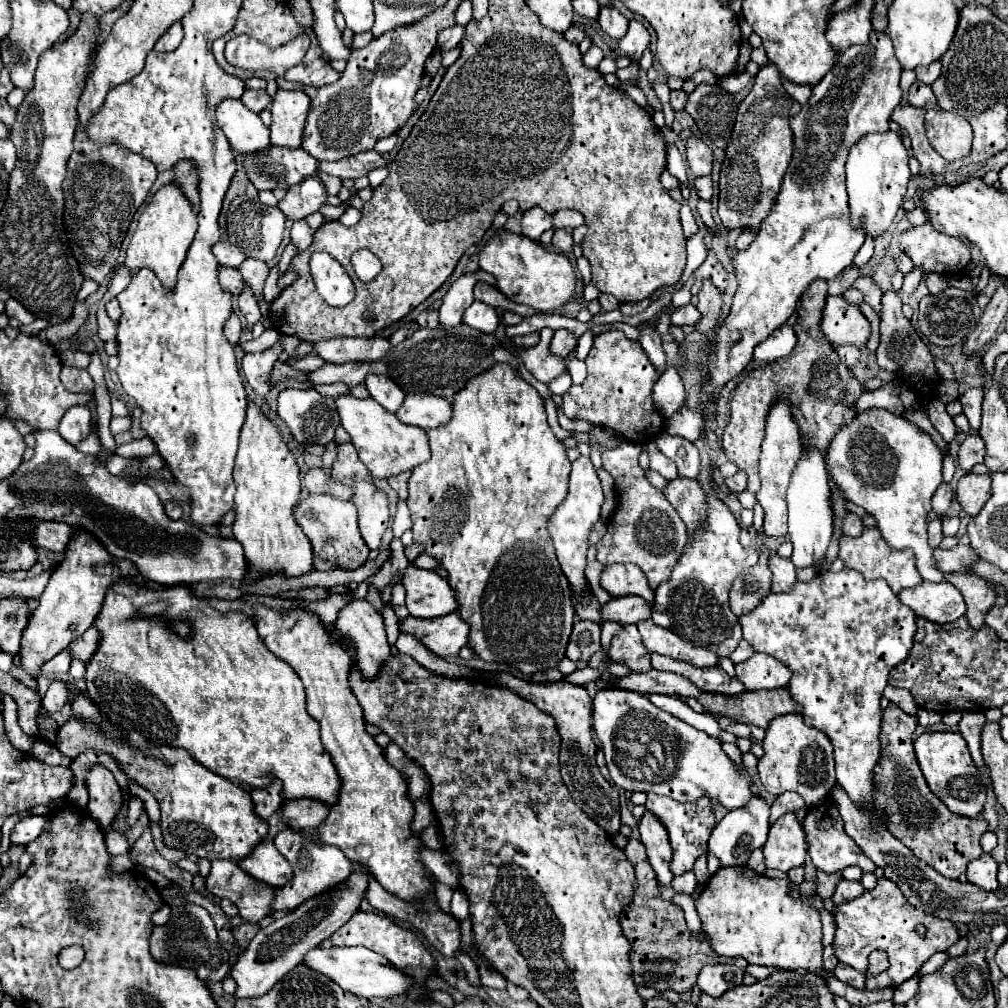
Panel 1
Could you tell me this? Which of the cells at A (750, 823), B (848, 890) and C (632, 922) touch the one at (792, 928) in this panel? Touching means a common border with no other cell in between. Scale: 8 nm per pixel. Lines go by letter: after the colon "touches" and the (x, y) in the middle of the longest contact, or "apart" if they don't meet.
A: touches (734, 866)
B: apart
C: touches (720, 954)

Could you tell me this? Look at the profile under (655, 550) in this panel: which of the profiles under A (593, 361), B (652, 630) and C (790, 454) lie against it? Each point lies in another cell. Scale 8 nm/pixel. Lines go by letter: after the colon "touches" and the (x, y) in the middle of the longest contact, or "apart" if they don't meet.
A: touches (633, 441)
B: apart
C: apart

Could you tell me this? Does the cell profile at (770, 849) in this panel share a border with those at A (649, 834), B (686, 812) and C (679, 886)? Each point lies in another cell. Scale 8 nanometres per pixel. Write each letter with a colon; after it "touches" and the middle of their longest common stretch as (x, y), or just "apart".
A: apart
B: apart
C: apart

